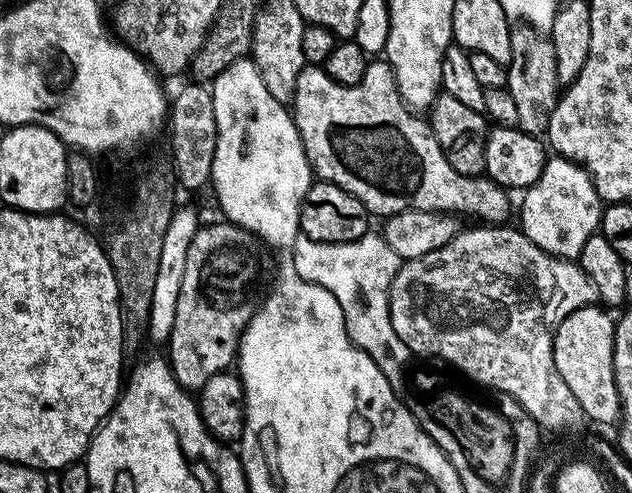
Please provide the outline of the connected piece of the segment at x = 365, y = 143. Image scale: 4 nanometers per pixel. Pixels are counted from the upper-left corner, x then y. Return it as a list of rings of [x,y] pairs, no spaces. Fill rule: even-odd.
[[[370,59],[363,78],[355,86],[336,84],[321,66],[306,66],[295,82],[291,115],[309,166],[324,183],[334,184],[363,202],[366,212],[388,218],[403,210],[423,210],[478,216],[478,221],[497,226],[509,216],[510,193],[488,176],[464,176],[447,162],[439,142],[424,119],[402,100],[393,68],[384,59]]]

